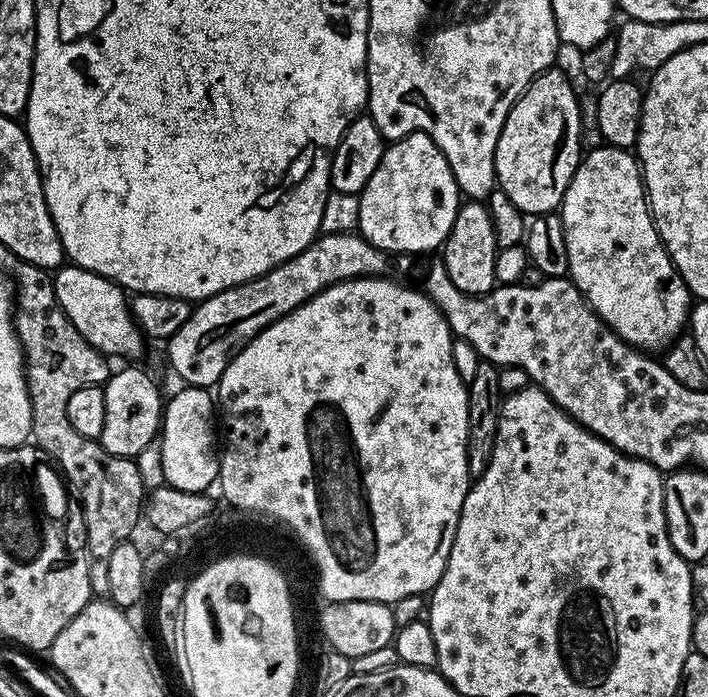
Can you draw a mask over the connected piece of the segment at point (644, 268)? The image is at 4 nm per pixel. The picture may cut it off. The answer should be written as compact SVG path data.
M611 146L595 148L581 159L580 165L576 168L576 173L570 178L570 186L566 190L564 201L558 209L562 230L566 238L567 279L571 280L572 284L583 294L586 302L599 314L600 321L603 324L614 329L627 344L633 344L636 348L652 354L655 353L655 348L660 348L659 350L667 349L668 345L685 331L690 320L690 293L686 282L683 281L678 269L674 266L668 251L661 248L657 243L656 233L652 230L644 209L643 197L640 196L640 182L637 179L636 168L633 167L632 160L629 160L628 156L622 155L623 150L623 148L613 148Z

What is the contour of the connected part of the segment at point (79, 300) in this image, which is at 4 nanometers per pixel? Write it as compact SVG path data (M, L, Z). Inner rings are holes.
M73 264L58 268L53 275L53 284L63 312L92 348L108 358L134 358L141 354L146 340L132 318L125 291L119 284Z

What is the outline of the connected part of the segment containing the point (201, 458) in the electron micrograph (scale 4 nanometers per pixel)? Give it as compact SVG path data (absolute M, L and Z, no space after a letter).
M191 386L181 387L181 392L176 392L172 397L167 397L166 403L162 408L162 427L158 433L158 448L160 444L160 468L164 471L163 483L171 488L186 490L187 492L208 492L217 483L220 474L220 457L218 455L218 404L214 399L213 393L206 388L194 388Z

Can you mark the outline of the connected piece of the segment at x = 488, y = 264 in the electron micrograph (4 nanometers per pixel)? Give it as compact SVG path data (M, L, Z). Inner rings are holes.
M478 200L461 203L460 209L456 212L454 226L442 245L444 269L450 282L466 294L481 298L487 297L491 293L488 291L497 287L494 274L497 251L494 222L488 213L487 203Z

